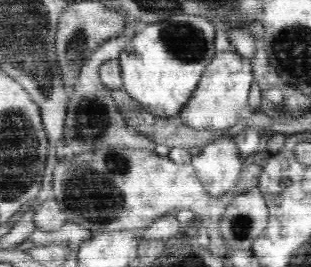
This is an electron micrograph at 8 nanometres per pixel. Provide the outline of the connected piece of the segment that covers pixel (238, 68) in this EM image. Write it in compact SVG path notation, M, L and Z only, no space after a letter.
M229 50L217 52L207 64L186 107L179 114L180 119L196 128L234 127L248 111L249 91L253 82L253 64L248 56Z

